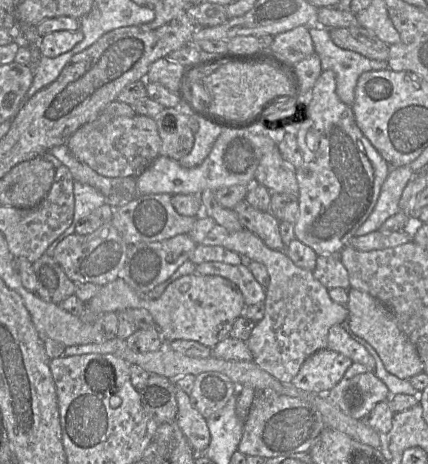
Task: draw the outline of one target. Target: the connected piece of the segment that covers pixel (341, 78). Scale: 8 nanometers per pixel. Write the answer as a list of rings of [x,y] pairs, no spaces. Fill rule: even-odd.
[[[311,24],[308,31],[322,70],[334,72],[336,94],[348,106],[352,107],[356,84],[362,73],[388,69],[386,61],[369,59],[354,51],[339,48],[333,43],[329,29],[325,27]]]

